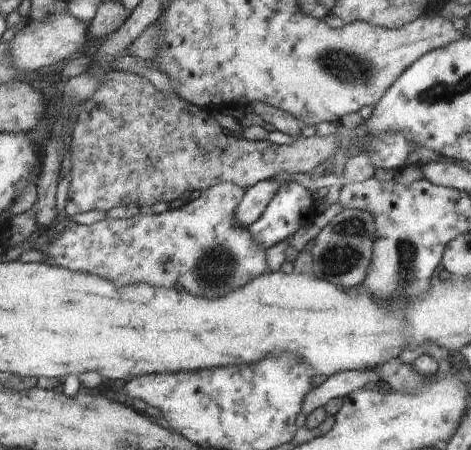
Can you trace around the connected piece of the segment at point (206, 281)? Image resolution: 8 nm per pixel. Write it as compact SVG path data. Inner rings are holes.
M223 182L203 190L196 199L176 209L160 214L139 214L130 218L112 217L89 225L69 222L57 237L37 244L37 252L45 257L41 262L51 266L67 268L112 281L117 287L145 282L155 287L167 287L173 291L187 291L195 297L217 299L229 295L235 289L242 289L258 276L269 273L265 251L245 226L236 220L236 207L242 203L246 190L239 184Z

